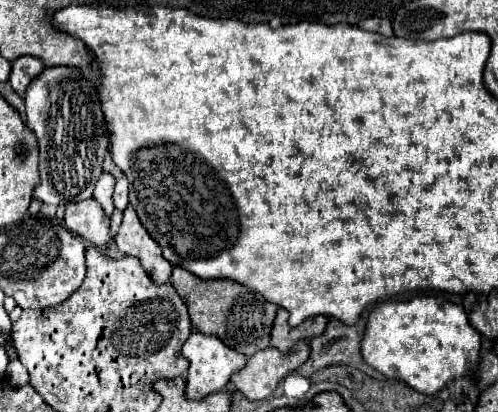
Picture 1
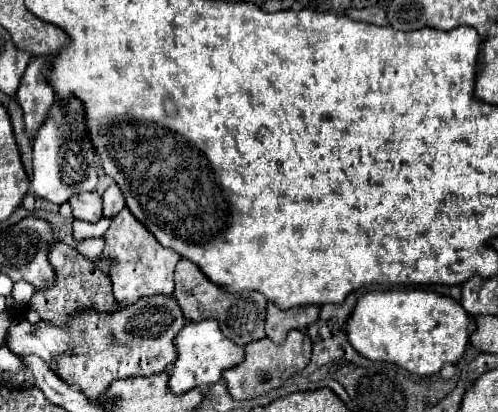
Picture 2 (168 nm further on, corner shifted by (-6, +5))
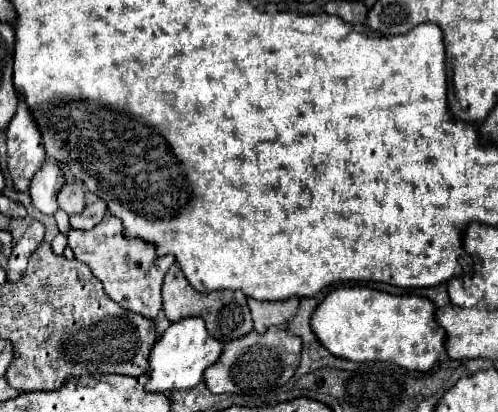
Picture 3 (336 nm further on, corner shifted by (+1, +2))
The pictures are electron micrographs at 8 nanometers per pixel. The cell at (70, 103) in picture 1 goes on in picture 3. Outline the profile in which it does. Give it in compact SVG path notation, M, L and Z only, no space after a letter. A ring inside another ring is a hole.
M44 162L44 166L36 172L32 178L32 188L30 188L30 198L32 204L42 212L54 216L58 210L56 194L64 186L64 174L54 162Z

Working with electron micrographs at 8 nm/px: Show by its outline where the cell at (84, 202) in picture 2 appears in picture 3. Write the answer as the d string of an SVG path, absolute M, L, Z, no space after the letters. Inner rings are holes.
M80 182L66 184L58 194L58 204L66 214L78 214L84 210L84 188Z

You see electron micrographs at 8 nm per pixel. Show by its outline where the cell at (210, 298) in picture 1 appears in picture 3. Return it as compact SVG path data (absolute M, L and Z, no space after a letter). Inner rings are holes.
M172 264L170 270L166 272L162 296L164 296L164 312L170 322L178 322L178 320L190 318L190 316L200 316L200 318L204 318L206 330L210 332L210 336L220 342L228 342L228 340L246 336L254 328L252 316L250 316L250 310L246 304L246 296L242 292L220 290L220 292L212 292L212 294L200 294L188 284L188 280L178 264Z

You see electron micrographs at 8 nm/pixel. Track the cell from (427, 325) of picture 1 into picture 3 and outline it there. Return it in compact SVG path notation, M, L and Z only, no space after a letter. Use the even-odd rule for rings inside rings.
M366 286L334 288L312 312L312 332L338 358L352 362L392 362L406 370L428 372L446 352L446 332L436 326L434 304L420 296L394 296Z

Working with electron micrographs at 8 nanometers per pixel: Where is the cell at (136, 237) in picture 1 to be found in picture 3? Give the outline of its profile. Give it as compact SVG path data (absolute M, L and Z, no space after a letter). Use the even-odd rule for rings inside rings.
M106 214L104 220L88 232L70 230L68 246L72 248L78 262L90 266L92 274L102 282L104 292L114 302L118 302L126 310L142 314L144 318L156 318L162 308L162 280L168 268L174 264L172 254L158 258L152 244L144 244L142 240L128 240L122 234L120 220L116 220L116 216L112 214Z

